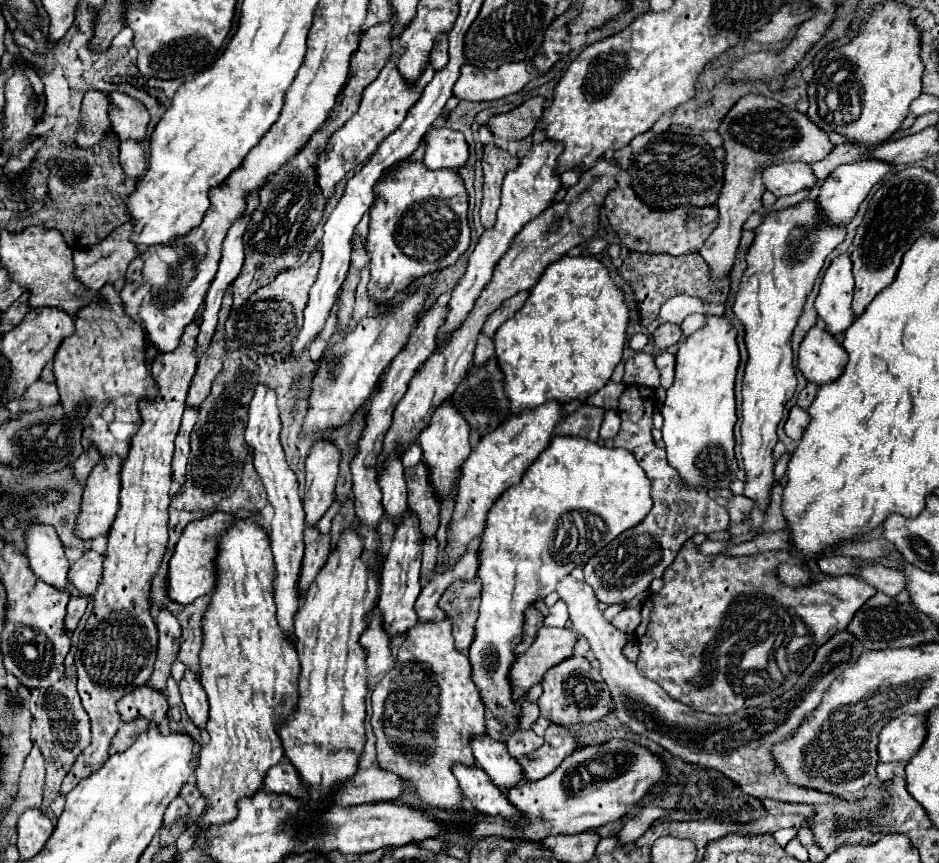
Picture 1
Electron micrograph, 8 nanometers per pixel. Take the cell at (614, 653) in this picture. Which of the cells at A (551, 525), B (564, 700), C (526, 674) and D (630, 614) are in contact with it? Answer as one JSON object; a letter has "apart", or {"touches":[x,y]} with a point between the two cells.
{"A":{"touches":[560,582]},"B":{"touches":[608,688]},"C":{"touches":[578,631]},"D":{"touches":[620,629]}}

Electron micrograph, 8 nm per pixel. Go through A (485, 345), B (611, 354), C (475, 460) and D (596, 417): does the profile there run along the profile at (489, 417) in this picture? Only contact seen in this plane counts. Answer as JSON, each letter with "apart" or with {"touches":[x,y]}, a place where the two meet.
{"A":{"touches":[484,362]},"B":{"touches":[504,383]},"C":{"touches":[491,431]},"D":"apart"}

